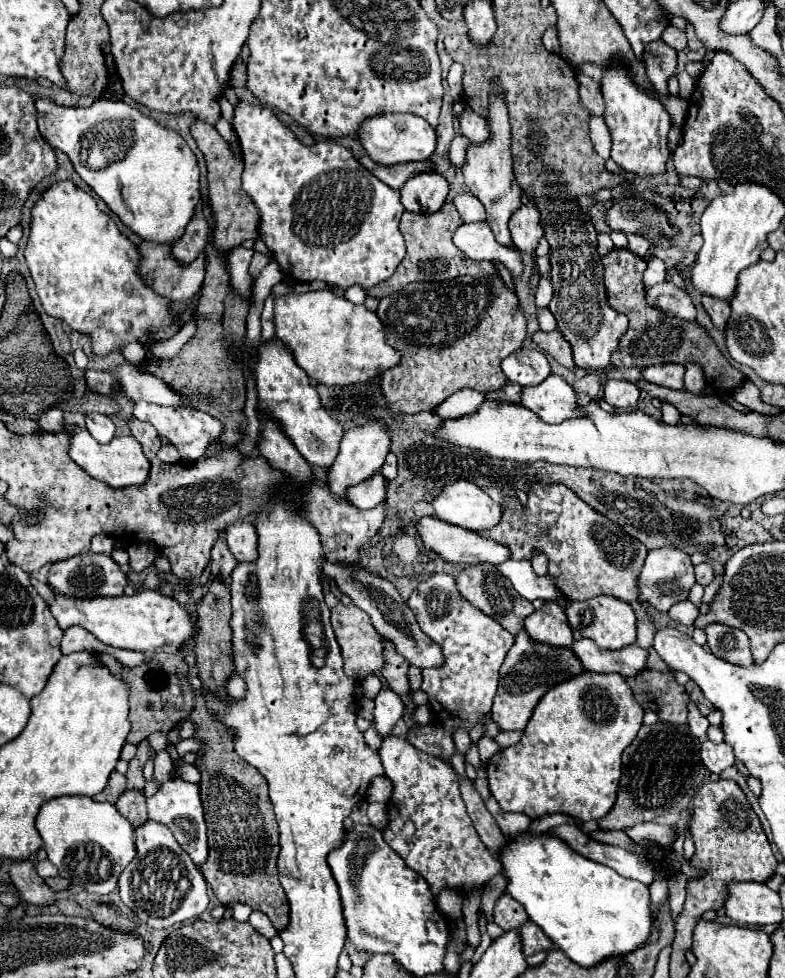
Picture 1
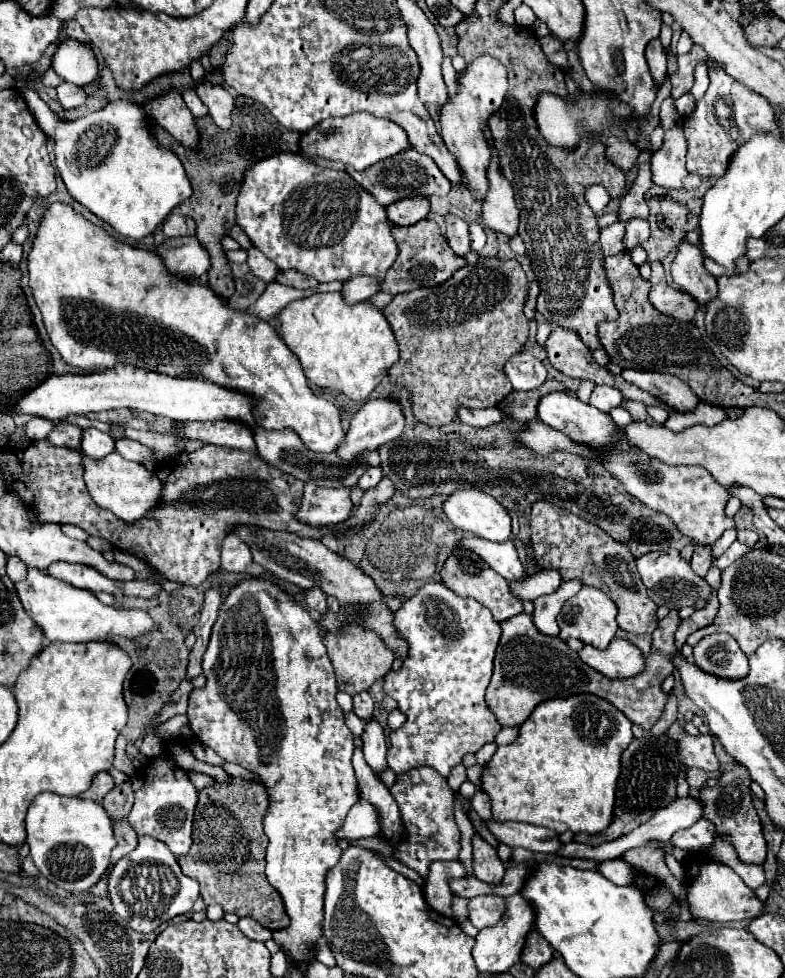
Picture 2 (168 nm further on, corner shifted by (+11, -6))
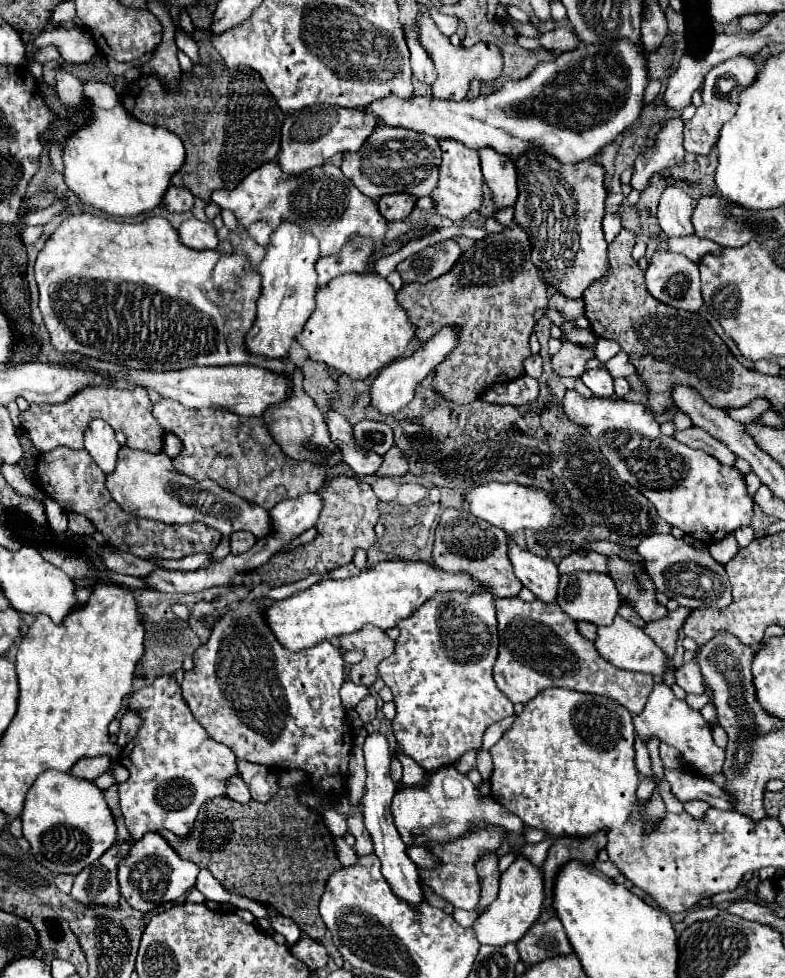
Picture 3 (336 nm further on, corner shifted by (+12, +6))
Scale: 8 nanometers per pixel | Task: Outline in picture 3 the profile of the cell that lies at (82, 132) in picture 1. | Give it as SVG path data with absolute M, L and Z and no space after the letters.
M117 104L111 110L103 110L95 106L91 124L81 128L67 140L67 148L63 150L63 162L65 162L63 176L67 186L85 204L115 216L137 216L141 212L149 212L155 206L159 206L163 194L169 188L171 176L183 166L183 160L185 160L183 142L167 128L135 122L135 118L131 118L131 114L127 114L127 110L123 110L121 104Z

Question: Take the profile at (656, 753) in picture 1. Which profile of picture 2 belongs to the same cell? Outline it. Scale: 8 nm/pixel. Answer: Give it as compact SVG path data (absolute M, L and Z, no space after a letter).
M646 734L642 738L634 738L630 746L624 750L620 762L622 762L622 772L620 772L618 786L616 786L614 818L608 830L604 830L604 834L596 834L596 838L600 840L596 838L592 840L590 834L576 834L574 836L576 842L596 846L596 844L620 838L632 832L634 828L638 828L640 824L648 822L656 810L676 800L676 776L680 774L682 766L680 766L680 760L676 758L676 742L672 742L672 738L668 738L666 734L660 734L660 736Z

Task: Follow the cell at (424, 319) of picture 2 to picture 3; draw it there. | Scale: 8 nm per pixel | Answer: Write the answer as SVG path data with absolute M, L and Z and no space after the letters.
M513 224L505 232L477 240L461 254L451 272L427 284L405 284L397 292L397 300L409 312L421 342L427 342L443 326L461 326L459 344L437 366L433 386L443 398L467 404L491 386L511 382L525 374L523 362L531 356L529 336L535 326L533 312L547 306L549 296L547 284L531 262L527 232L519 224Z

